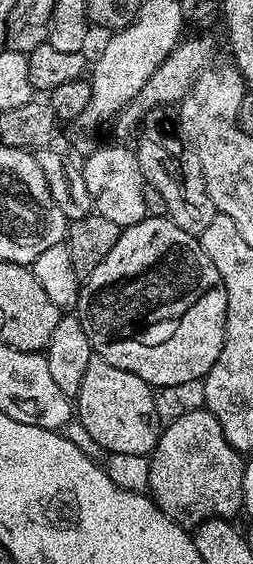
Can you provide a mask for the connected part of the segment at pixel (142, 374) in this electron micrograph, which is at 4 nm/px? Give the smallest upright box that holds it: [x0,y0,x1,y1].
[76,216,228,388]

